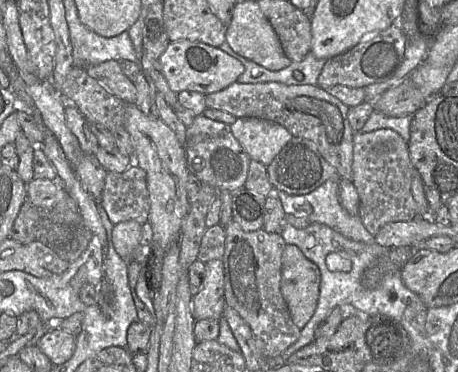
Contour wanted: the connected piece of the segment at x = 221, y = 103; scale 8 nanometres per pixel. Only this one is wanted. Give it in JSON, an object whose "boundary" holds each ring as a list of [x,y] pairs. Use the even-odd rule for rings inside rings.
{"boundary":[[[279,82],[238,83],[205,95],[207,108],[228,112],[236,118],[260,118],[278,123],[294,137],[312,141],[341,178],[352,181],[354,131],[348,121],[349,107],[318,85]]]}

